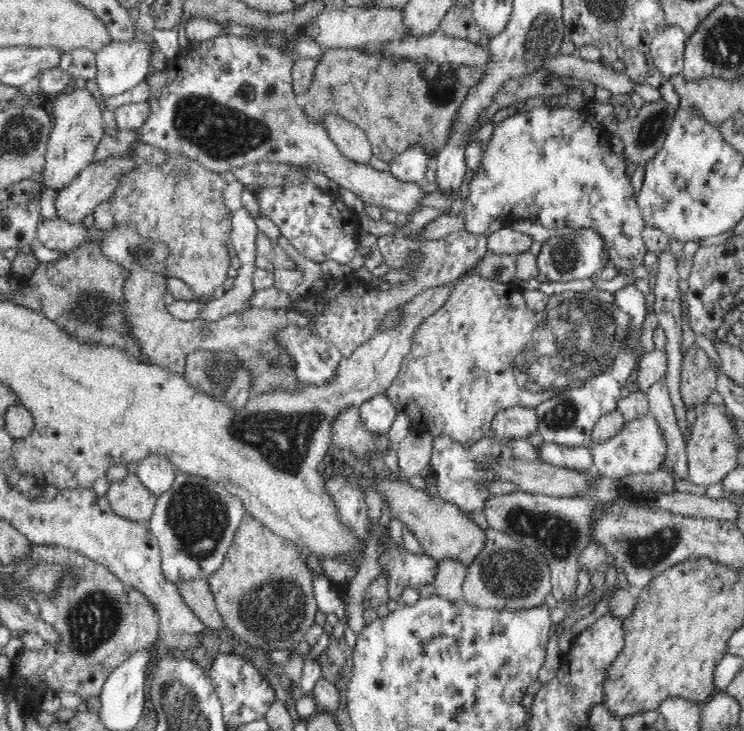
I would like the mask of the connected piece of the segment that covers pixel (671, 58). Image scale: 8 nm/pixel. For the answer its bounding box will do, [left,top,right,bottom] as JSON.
[651,25,688,77]

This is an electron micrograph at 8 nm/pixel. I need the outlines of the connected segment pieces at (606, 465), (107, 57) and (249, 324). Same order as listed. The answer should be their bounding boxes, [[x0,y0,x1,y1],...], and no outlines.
[[588,412,667,481],[95,41,150,98],[124,269,300,396]]

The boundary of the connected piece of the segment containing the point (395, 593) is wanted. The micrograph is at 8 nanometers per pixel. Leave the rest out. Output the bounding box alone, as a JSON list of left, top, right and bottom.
[380,544,439,600]

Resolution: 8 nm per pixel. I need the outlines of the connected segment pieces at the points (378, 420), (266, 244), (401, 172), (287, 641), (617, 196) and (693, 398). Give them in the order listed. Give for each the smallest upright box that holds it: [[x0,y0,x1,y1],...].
[[359,395,396,433],[256,231,296,272],[390,149,431,184],[208,512,317,649],[465,106,646,269],[680,346,717,407]]

